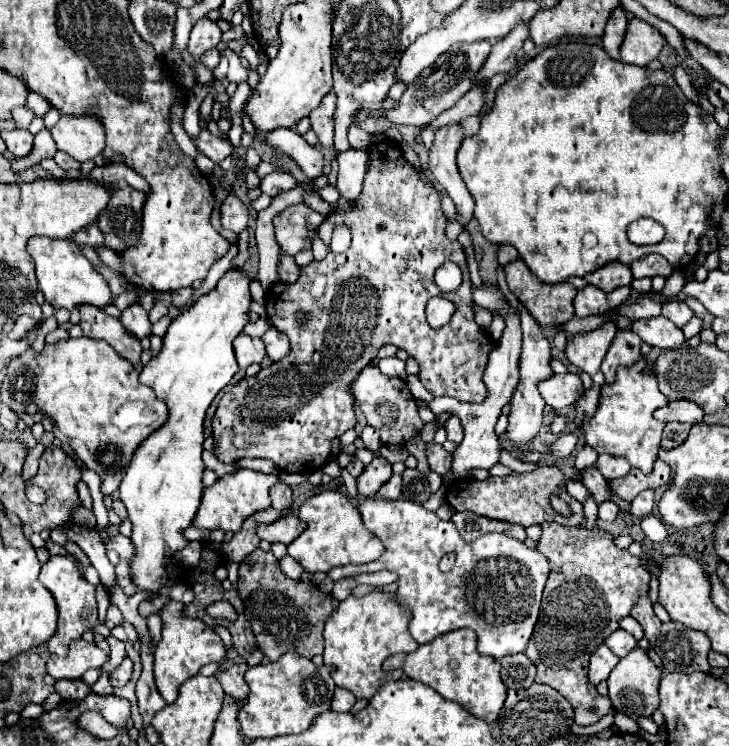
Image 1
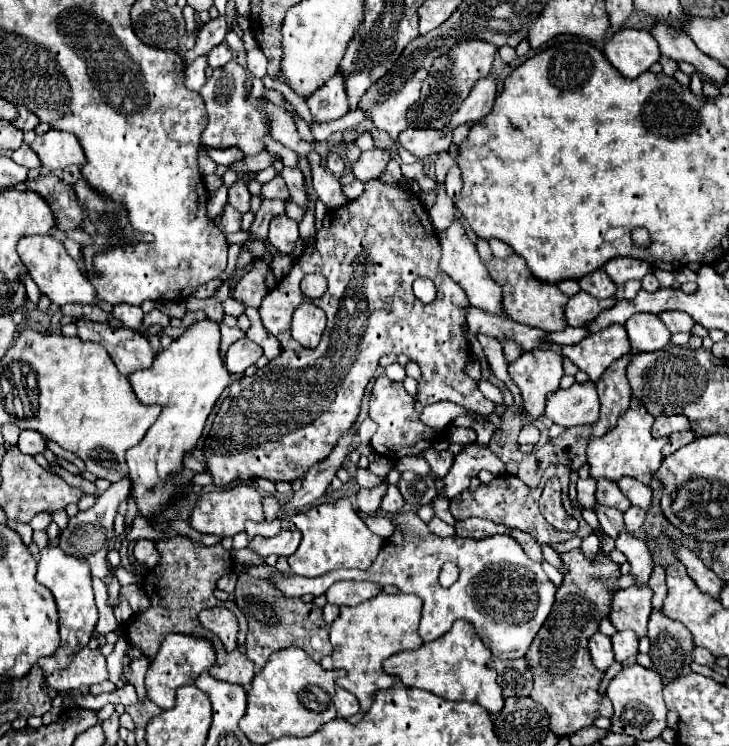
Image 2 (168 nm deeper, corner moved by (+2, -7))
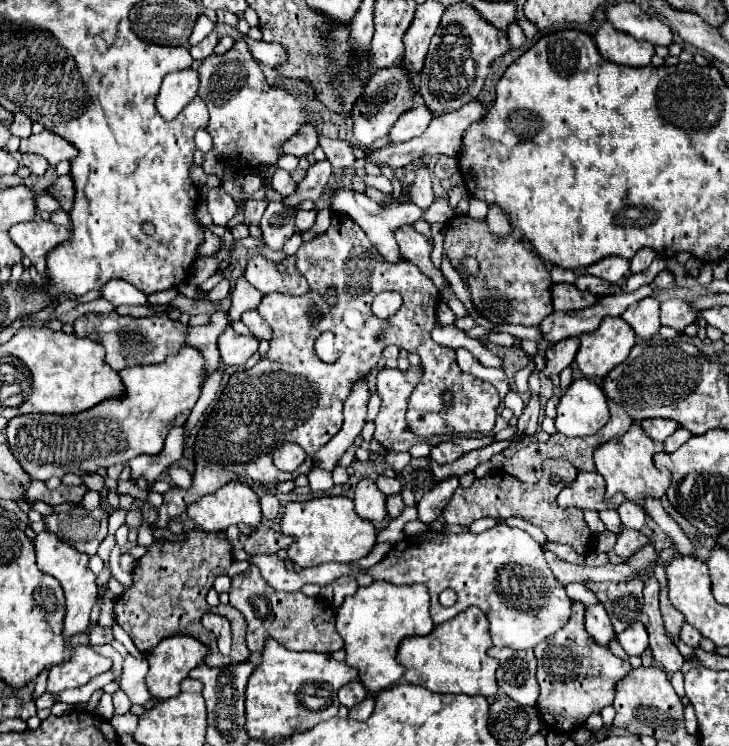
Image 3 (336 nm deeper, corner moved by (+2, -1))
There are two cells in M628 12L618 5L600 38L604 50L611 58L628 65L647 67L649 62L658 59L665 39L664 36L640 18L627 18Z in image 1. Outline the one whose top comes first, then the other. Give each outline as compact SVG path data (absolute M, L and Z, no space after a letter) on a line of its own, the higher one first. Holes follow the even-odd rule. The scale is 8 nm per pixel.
M618 5L613 10L612 15L610 15L610 19L605 27L605 33L600 38L604 50L606 50L611 58L615 58L615 60L620 58L620 45L624 40L629 21L627 14L628 12L625 12L622 6Z
M633 16L620 45L619 60L628 65L647 67L649 62L658 59L664 43L664 36L654 26Z

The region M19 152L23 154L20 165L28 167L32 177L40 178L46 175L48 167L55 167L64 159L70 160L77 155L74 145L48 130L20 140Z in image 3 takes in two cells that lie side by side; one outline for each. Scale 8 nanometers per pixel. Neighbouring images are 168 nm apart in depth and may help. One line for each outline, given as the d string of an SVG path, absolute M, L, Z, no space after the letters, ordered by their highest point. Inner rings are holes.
M48 130L20 140L19 152L45 157L52 167L55 167L64 159L70 160L77 155L74 145L68 143L60 135Z
M23 154L21 161L22 162L20 165L28 167L32 173L32 177L44 177L49 169L48 167L51 166L45 157L41 157L40 155L36 154Z

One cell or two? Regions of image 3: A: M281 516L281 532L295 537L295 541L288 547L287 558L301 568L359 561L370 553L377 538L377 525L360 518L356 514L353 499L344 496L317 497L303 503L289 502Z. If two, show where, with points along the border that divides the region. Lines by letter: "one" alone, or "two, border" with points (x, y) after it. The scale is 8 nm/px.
A: one

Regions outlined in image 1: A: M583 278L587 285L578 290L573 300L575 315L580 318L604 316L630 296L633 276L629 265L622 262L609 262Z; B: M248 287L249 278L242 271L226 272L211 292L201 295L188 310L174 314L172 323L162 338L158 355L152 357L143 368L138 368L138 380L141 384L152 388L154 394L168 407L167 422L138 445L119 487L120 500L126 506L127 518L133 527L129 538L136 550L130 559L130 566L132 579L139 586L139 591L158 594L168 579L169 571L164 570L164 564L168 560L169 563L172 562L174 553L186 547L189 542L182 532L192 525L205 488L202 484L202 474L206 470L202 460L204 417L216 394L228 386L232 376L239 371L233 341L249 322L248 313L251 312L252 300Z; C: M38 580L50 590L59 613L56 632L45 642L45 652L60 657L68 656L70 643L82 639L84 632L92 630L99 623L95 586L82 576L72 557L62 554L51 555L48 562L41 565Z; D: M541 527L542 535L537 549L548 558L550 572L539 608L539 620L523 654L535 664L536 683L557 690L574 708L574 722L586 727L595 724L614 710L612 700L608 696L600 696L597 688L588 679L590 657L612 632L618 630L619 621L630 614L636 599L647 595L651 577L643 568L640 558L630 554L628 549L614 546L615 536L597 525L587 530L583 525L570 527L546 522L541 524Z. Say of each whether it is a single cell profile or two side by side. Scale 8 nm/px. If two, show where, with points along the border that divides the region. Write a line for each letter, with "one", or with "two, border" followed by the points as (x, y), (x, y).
A: two, border (587, 285), (597, 286), (606, 292), (622, 285), (629, 286)
B: one
C: one
D: one

